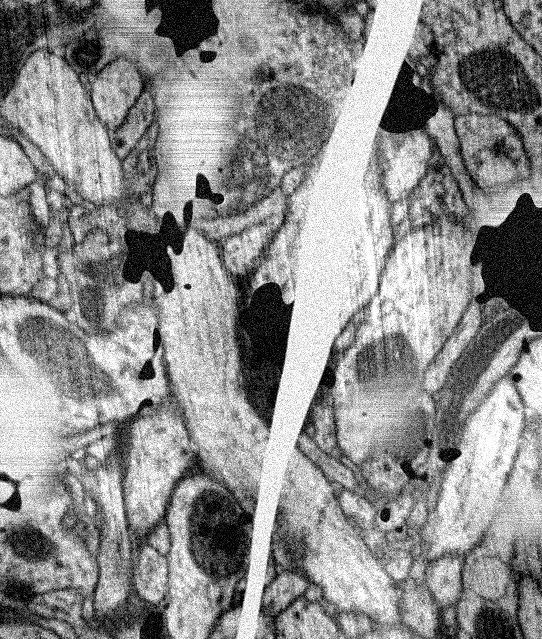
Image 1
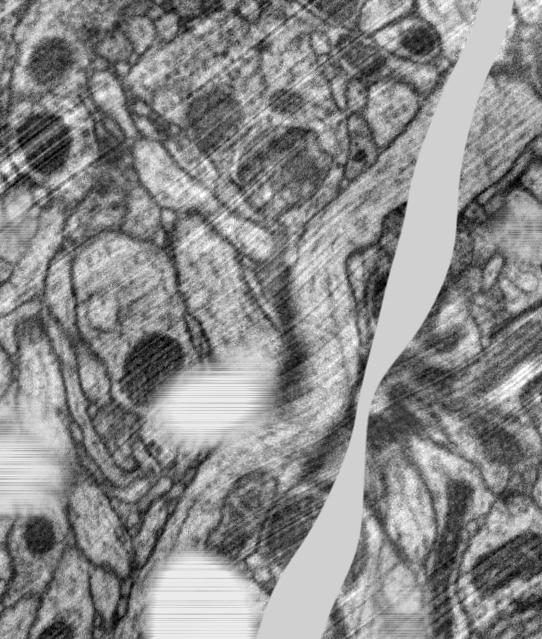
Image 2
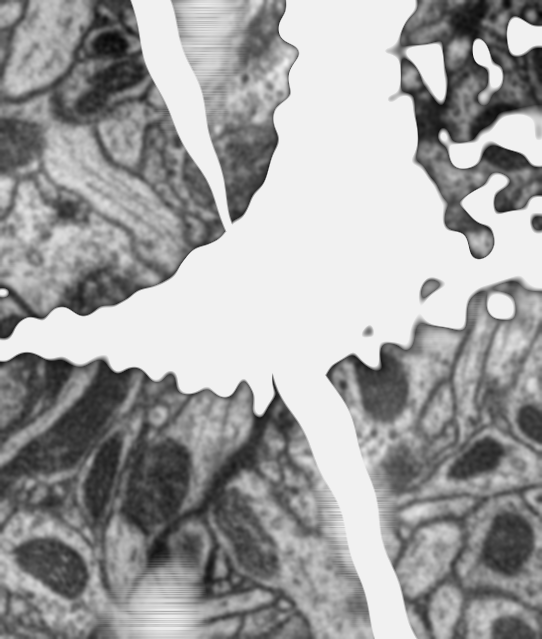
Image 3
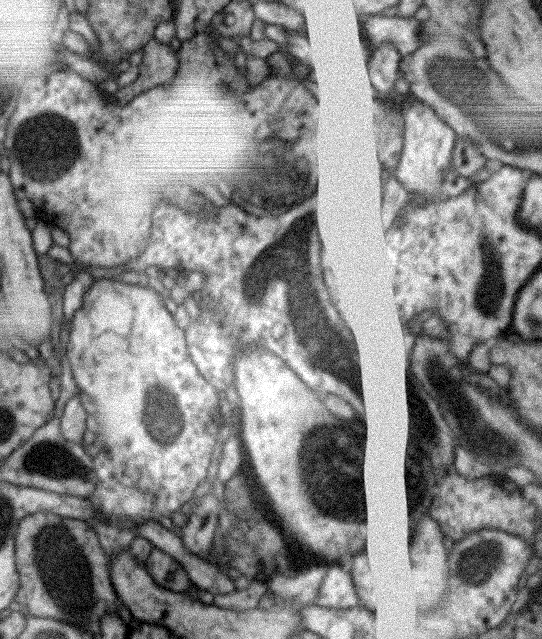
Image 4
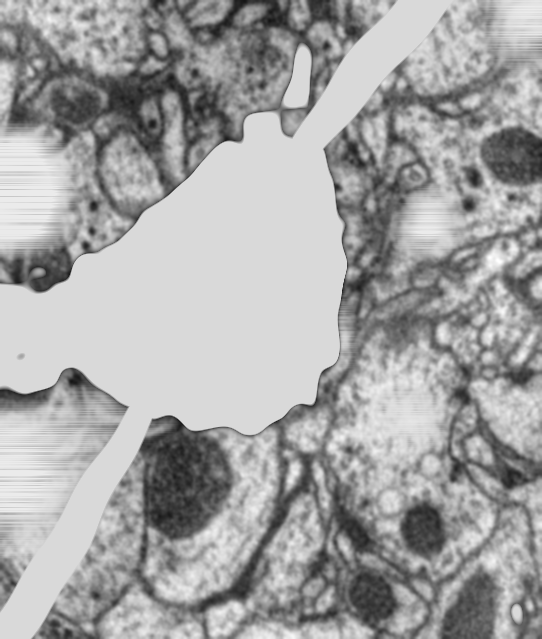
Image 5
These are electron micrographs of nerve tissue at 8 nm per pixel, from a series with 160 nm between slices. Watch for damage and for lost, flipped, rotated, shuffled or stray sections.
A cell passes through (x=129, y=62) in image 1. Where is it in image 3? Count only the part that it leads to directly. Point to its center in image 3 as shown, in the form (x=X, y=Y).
(x=120, y=133)

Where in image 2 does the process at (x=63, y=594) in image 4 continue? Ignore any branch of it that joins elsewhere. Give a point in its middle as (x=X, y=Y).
(x=44, y=532)

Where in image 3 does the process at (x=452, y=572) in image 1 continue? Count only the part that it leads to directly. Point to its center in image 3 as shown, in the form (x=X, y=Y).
(x=446, y=601)

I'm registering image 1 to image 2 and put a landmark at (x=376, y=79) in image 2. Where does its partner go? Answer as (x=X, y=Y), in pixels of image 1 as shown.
(x=133, y=80)

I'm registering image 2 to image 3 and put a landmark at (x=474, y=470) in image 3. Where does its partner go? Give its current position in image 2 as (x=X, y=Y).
(x=70, y=473)

